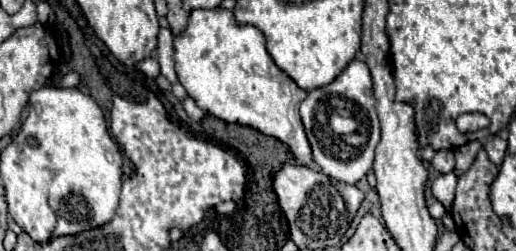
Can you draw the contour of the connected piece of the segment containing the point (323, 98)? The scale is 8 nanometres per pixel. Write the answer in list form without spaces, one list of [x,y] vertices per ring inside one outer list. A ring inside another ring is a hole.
[[[354,59],[332,83],[308,91],[308,97],[300,105],[300,115],[304,123],[306,137],[312,147],[312,159],[332,179],[344,181],[354,185],[360,181],[374,161],[374,149],[380,141],[380,123],[376,109],[374,109],[374,95],[372,95],[372,77],[370,69],[364,61]],[[330,115],[348,115],[358,121],[358,135],[330,135]]]

